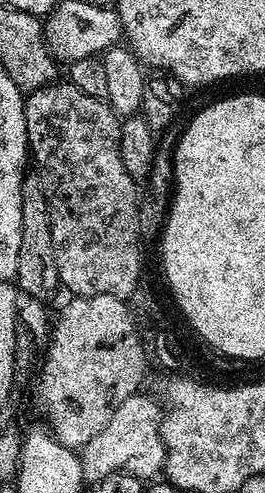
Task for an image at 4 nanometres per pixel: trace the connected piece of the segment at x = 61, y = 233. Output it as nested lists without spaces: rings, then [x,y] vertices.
[[[56,80],[39,90],[30,91],[23,103],[23,111],[29,154],[49,204],[53,232],[51,243],[60,287],[76,298],[117,296],[130,299],[130,294],[134,295],[140,289],[139,277],[143,274],[141,243],[145,237],[139,230],[140,183],[125,172],[125,164],[121,162],[120,115],[104,99],[85,96],[85,92],[70,80]]]

